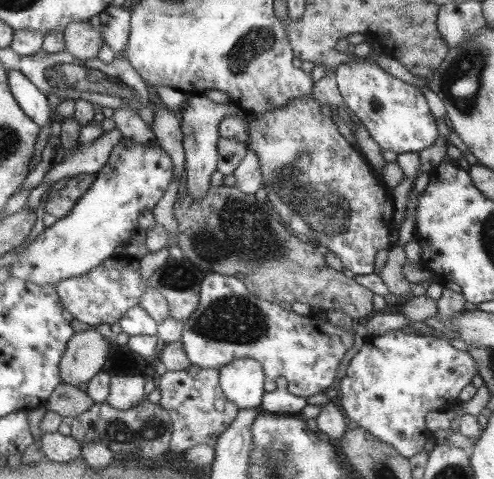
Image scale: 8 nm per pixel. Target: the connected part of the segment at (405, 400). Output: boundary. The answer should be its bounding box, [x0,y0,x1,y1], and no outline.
[337,329,478,459]

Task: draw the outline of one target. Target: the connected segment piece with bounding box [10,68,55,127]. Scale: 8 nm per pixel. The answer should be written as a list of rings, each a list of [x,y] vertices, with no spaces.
[[[18,68],[10,74],[12,94],[15,95],[19,106],[26,112],[28,118],[38,123],[40,127],[52,125],[55,117],[54,110],[47,100],[47,95],[39,90],[26,75],[19,72]]]

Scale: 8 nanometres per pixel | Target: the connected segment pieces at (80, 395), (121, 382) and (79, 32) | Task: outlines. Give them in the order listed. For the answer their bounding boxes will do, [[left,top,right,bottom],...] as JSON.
[[47,383,95,420],[105,375,147,410],[63,22,103,61]]

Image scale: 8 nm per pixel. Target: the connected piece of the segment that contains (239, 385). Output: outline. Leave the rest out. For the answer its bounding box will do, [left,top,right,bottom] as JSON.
[220,358,264,409]

